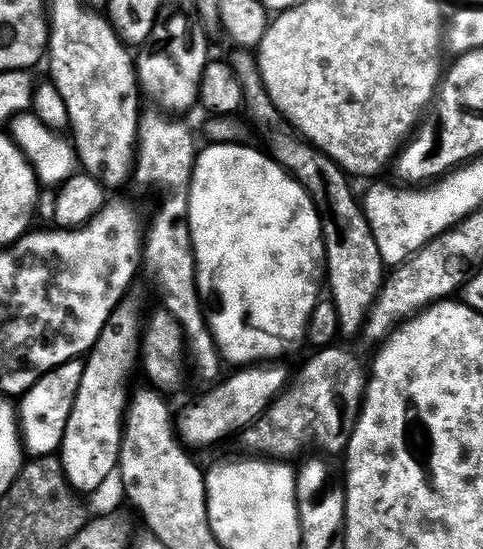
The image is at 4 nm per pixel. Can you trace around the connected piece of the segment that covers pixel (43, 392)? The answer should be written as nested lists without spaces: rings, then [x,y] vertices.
[[[79,358],[66,361],[52,371],[43,373],[40,380],[19,401],[18,428],[25,447],[33,455],[53,455],[61,449],[64,431],[82,382],[84,366],[85,361]]]

